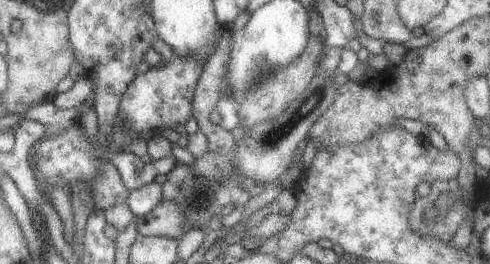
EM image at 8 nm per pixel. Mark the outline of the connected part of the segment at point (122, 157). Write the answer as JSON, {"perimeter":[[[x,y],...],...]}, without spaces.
{"perimeter":[[[129,151],[101,155],[105,161],[111,162],[116,167],[120,180],[128,192],[153,182],[153,177],[157,174],[166,174],[176,162],[172,155],[158,160],[152,159],[149,163],[141,162],[140,157]]]}

